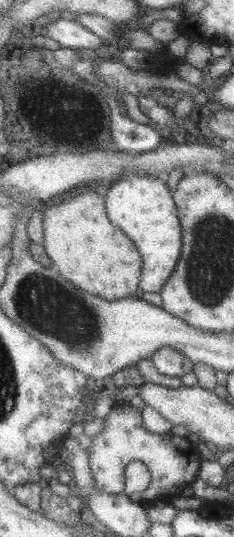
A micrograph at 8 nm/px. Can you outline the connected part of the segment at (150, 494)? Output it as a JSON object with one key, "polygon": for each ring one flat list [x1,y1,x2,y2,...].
{"polygon":[[114,404,110,413,105,416,107,424,92,438,90,463,93,469,93,477,99,491,105,491,113,495,125,492,127,466,132,461,141,460,151,472,153,481,149,489,131,494,130,498,137,503,146,505,149,501,163,501,172,503,175,497,181,497,181,493,190,487,197,477,200,477,203,458,197,448,187,436,175,436,170,432,159,434,143,427,143,415,130,404]]}

